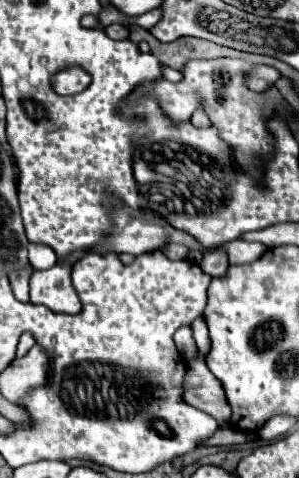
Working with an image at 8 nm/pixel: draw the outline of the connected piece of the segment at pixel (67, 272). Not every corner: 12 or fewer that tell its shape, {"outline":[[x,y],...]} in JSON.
{"outline":[[71,265],[31,271],[31,303],[55,313],[81,311],[71,285]]}

